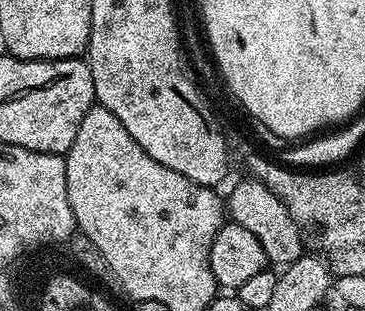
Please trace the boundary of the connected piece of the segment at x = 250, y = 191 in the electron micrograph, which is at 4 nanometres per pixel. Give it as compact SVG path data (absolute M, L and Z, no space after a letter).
M254 177L239 182L226 198L225 206L230 220L251 232L263 246L266 260L275 267L290 265L300 258L305 251L304 238L298 231L298 225L291 219L287 207L274 192Z

